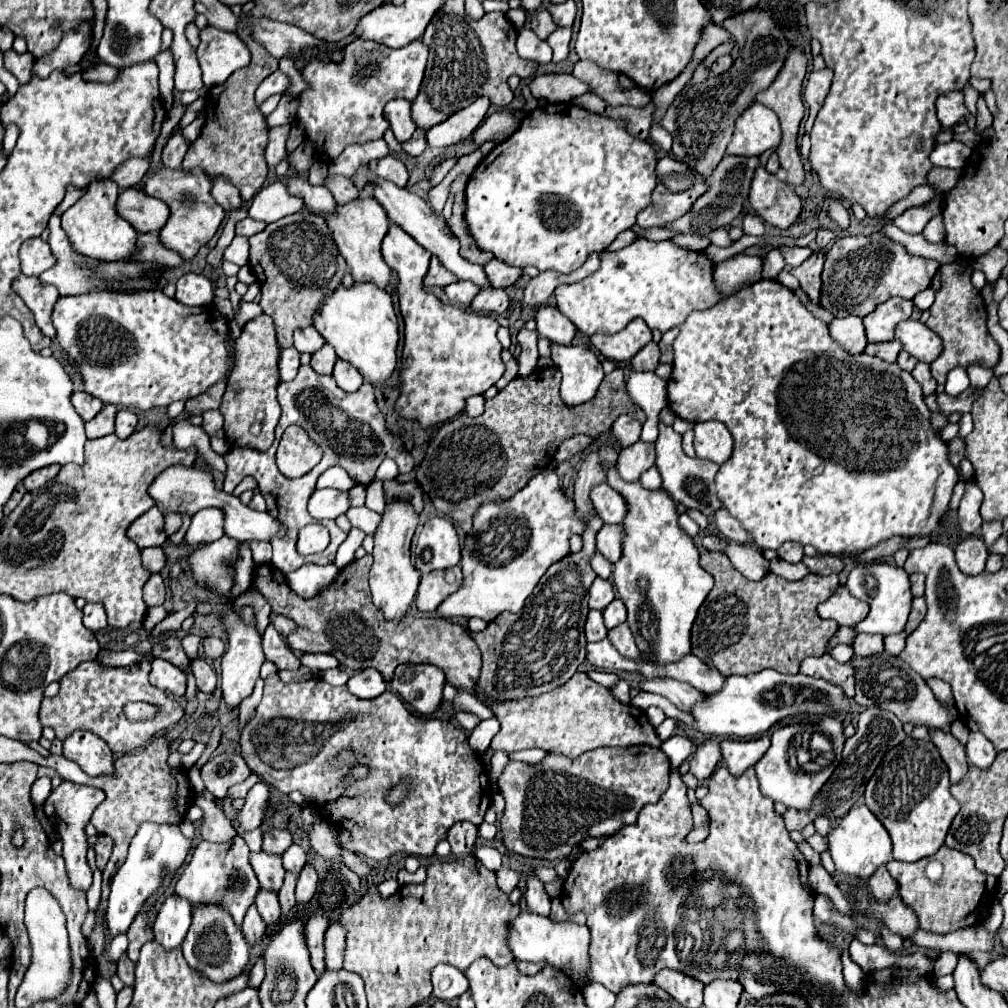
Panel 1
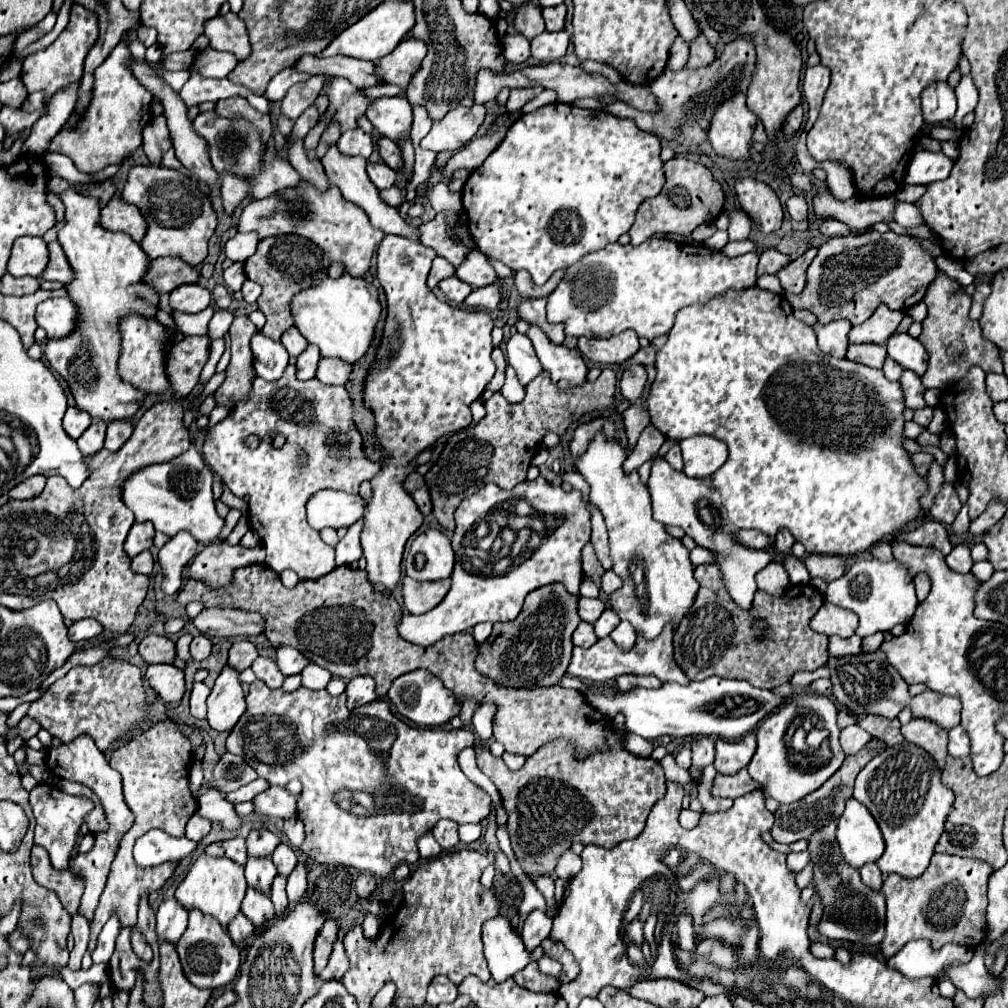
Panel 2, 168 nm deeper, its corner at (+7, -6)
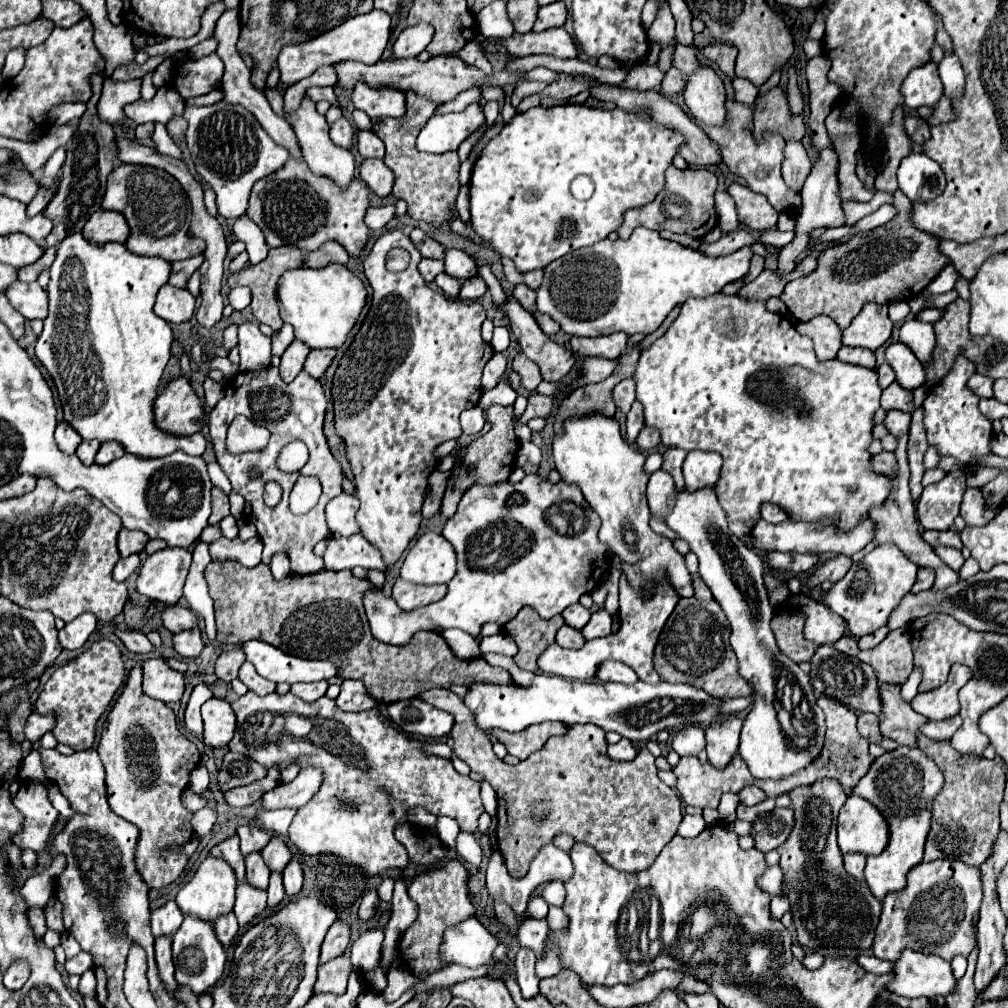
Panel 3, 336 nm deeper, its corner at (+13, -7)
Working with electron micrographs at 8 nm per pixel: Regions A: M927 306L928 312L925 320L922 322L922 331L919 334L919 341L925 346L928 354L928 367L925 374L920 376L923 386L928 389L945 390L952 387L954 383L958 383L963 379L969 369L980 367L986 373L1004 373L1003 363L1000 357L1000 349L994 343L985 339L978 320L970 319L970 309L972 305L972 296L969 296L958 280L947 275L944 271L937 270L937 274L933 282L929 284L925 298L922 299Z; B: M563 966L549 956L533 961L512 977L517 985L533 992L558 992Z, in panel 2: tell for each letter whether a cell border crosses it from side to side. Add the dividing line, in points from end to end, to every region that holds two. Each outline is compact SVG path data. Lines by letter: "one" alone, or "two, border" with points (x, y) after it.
A: one
B: two, border (537, 961), (537, 968), (539, 970), (549, 974), (558, 981)

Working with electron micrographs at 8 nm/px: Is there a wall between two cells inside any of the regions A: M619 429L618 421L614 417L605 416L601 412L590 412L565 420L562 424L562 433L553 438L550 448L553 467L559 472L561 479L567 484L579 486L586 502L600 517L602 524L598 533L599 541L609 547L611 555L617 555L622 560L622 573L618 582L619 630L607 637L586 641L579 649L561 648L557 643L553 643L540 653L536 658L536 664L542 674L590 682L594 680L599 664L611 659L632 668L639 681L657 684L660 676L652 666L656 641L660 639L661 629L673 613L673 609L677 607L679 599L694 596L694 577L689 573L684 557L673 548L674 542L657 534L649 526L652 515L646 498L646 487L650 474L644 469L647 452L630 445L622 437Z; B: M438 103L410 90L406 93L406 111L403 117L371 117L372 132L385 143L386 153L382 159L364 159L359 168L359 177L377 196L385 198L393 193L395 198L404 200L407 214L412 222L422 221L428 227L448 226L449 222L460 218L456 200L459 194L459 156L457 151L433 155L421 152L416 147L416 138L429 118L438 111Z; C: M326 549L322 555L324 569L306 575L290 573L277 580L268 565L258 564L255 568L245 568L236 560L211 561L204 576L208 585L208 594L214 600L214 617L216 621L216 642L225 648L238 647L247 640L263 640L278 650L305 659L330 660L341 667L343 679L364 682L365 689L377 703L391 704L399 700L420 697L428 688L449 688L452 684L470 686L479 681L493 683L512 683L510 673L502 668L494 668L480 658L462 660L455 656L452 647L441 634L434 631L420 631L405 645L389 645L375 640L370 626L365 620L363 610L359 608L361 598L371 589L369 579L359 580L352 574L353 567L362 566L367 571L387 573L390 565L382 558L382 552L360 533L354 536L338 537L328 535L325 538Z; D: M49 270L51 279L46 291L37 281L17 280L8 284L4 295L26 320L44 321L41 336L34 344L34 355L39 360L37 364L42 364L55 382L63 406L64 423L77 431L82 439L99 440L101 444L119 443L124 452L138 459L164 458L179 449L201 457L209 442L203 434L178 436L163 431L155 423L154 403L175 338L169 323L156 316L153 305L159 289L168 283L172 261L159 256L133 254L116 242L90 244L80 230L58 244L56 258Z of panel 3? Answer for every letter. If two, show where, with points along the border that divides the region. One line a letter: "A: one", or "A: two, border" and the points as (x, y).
A: two, border (622, 573), (643, 592), (650, 590), (651, 583), (656, 578), (664, 576), (682, 596)
B: two, border (381, 159), (394, 175), (392, 192)
C: two, border (324, 569), (334, 571), (342, 569), (351, 570)
D: two, border (46, 291), (47, 312), (44, 320)

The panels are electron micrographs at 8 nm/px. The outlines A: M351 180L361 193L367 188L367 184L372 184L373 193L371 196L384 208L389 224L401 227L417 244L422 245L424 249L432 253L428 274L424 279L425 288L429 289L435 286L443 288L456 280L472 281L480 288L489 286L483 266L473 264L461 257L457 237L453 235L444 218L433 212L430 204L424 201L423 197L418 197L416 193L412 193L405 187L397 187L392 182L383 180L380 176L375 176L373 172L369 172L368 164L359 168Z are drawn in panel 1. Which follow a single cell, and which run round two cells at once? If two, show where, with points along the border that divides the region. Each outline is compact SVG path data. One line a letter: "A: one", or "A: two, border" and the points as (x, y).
A: two, border (433, 256), (444, 267), (457, 279)

